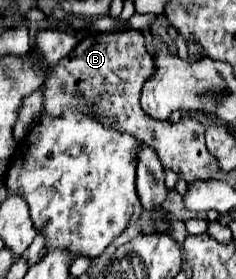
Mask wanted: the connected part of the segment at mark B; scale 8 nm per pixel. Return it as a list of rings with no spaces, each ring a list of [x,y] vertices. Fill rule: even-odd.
[[[120,30],[120,32],[94,32],[78,42],[78,46],[52,66],[52,74],[46,78],[44,92],[44,112],[60,114],[64,106],[78,104],[72,98],[72,92],[82,92],[88,102],[98,104],[98,112],[104,120],[112,122],[118,130],[124,130],[136,140],[152,146],[164,168],[172,168],[182,174],[186,182],[194,182],[196,178],[214,178],[218,172],[216,158],[208,152],[204,144],[204,126],[196,118],[182,118],[180,122],[170,120],[154,120],[140,106],[140,90],[142,84],[152,74],[152,56],[144,46],[144,36],[138,30]]]

